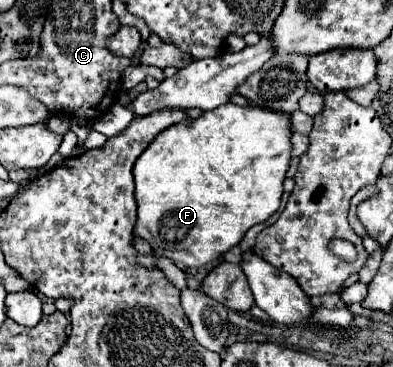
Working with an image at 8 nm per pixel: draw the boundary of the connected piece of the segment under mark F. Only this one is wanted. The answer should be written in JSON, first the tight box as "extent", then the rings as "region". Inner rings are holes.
{"extent":[133,102,293,268],"region":[[[231,102],[219,106],[211,112],[203,112],[197,120],[185,120],[181,124],[175,124],[175,126],[163,130],[147,146],[147,150],[137,158],[135,168],[133,168],[135,198],[137,198],[137,224],[133,228],[133,234],[147,240],[151,244],[151,248],[155,248],[159,254],[171,258],[181,268],[197,268],[197,266],[205,266],[205,264],[217,260],[229,248],[237,246],[251,226],[267,222],[267,218],[279,210],[279,202],[281,202],[281,194],[283,194],[283,180],[285,180],[285,174],[287,174],[289,162],[291,162],[291,136],[293,136],[291,116],[287,116],[283,112],[257,108],[257,106],[237,106]]]}

